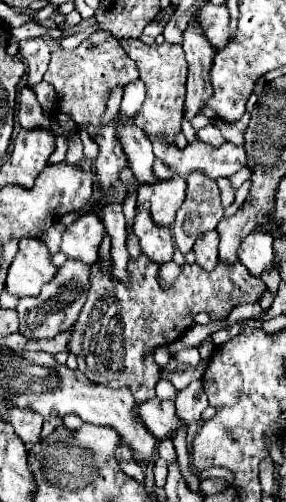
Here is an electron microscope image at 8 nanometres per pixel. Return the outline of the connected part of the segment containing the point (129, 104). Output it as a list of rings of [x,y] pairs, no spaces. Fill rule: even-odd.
[[[135,80],[133,84],[129,84],[125,88],[125,94],[123,94],[123,102],[121,102],[121,110],[117,114],[117,120],[121,120],[121,122],[133,122],[137,110],[143,104],[143,96],[145,96],[145,86],[143,86],[141,80]]]

